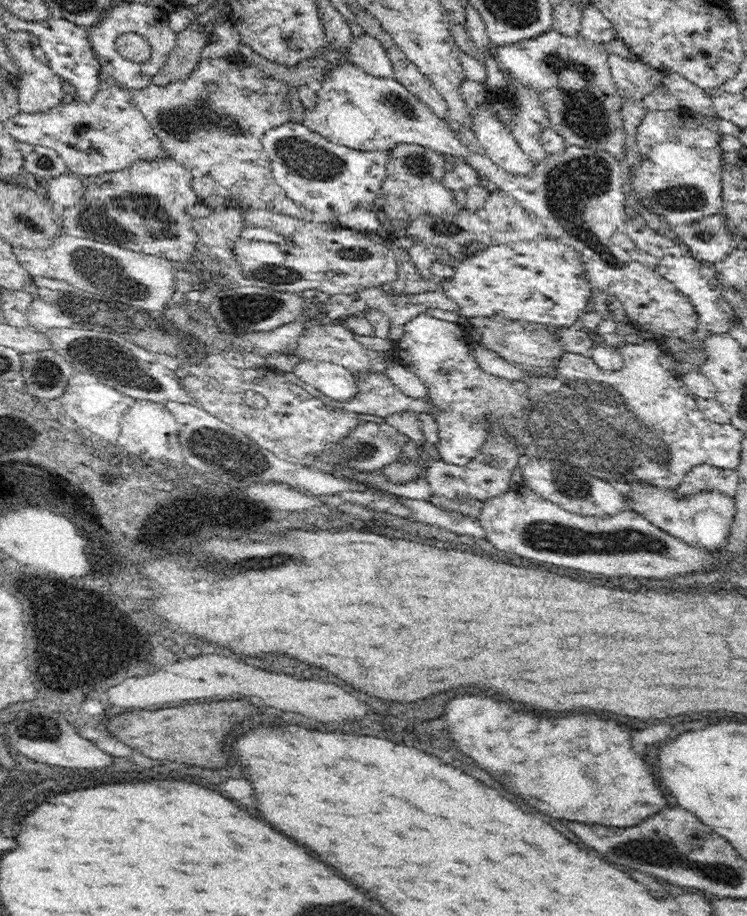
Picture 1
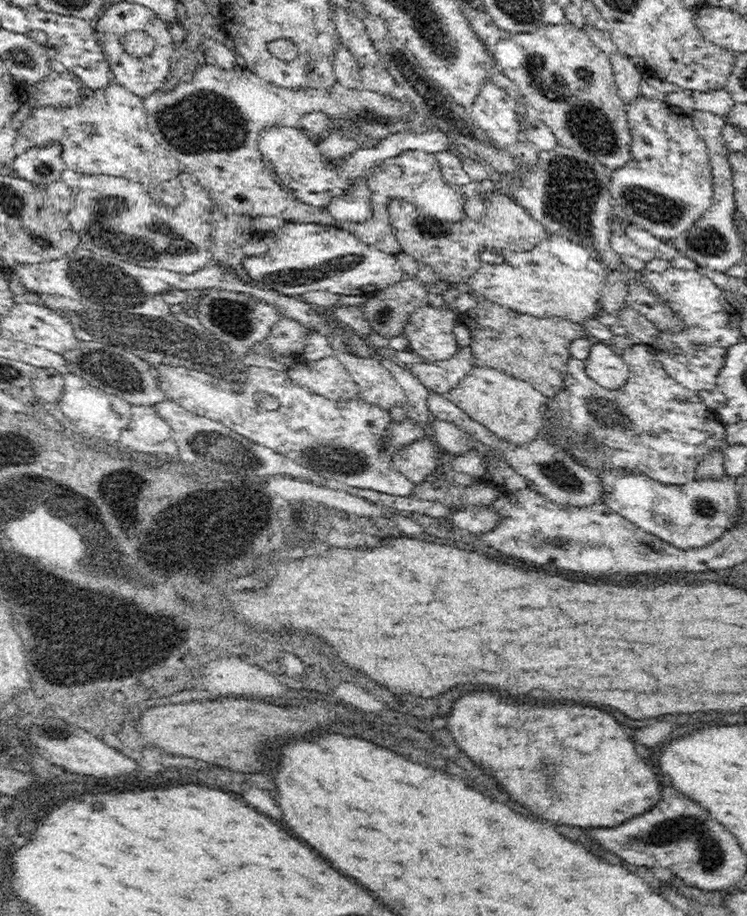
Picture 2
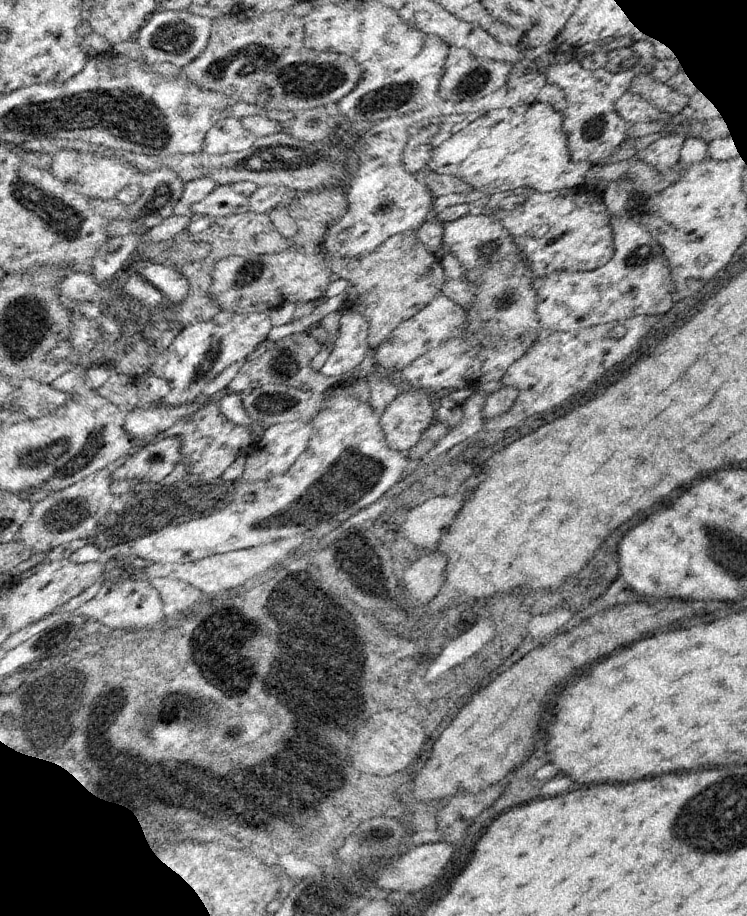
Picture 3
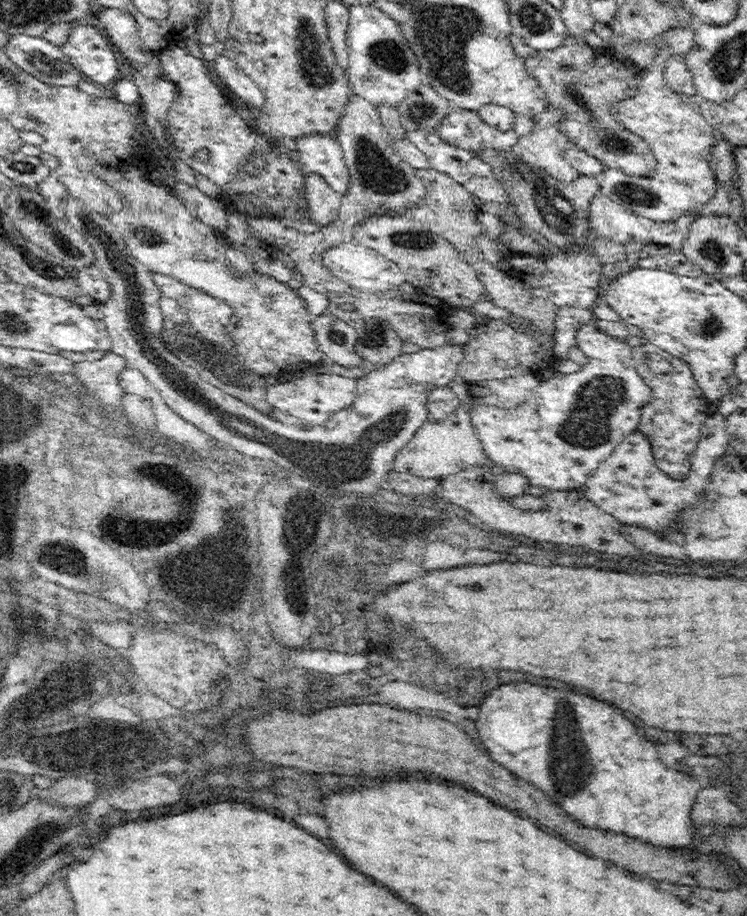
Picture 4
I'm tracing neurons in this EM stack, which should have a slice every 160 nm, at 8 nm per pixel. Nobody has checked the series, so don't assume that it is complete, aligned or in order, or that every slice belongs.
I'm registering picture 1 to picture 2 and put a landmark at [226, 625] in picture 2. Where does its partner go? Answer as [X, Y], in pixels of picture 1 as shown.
[221, 629]

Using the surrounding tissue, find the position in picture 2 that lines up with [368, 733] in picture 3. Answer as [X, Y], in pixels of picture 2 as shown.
[184, 654]

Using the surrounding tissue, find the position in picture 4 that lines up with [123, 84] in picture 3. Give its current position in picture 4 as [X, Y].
[455, 9]

